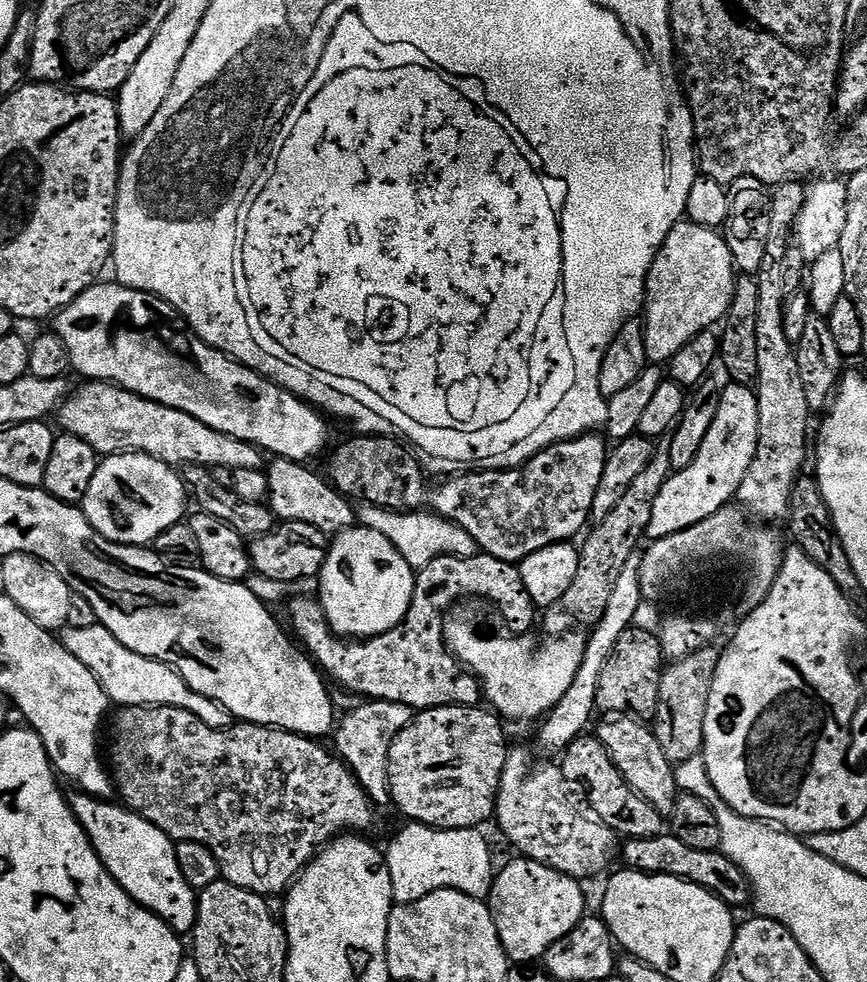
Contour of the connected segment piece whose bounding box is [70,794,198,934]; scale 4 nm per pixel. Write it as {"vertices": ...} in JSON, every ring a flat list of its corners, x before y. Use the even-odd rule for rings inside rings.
{"vertices":[[83,794,71,797,72,813,83,826,92,849,108,873,116,879,118,886,122,886,122,890,126,890,134,902,165,920,178,934,191,933,192,927,196,925,198,892,186,882,186,878,182,878,182,870,178,870,177,841,158,830,158,826,146,822,146,818,137,812,119,803,108,803,112,802]]}

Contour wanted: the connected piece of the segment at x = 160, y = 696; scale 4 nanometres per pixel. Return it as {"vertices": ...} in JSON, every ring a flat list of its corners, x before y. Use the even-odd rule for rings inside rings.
{"vertices":[[97,623,90,630,74,630,65,627,58,639,66,651,74,654,82,666,86,666,88,675,97,680,109,701,116,706,159,706,161,708,181,708,194,714,206,726,211,728,231,728,234,718,225,708,220,707,215,699,203,696,200,692,188,688,189,681,181,676,175,668,146,658,126,646,113,629]]}

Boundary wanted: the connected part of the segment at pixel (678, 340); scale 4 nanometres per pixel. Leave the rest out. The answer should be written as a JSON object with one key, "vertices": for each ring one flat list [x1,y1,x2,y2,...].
{"vertices":[[691,222,676,224,666,234,644,287,642,323,649,361,656,366,667,365,686,342,715,329,730,310,737,279,730,246,717,229]]}

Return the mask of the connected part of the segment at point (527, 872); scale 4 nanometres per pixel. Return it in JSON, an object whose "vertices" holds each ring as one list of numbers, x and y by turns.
{"vertices":[[515,858,504,869,495,873,492,890,486,897,488,908,492,911,494,926,498,930,498,938,504,947,504,953,509,961,516,966,528,966,531,960,539,961,558,942,558,938,566,938,574,926,584,919,584,888,581,881,572,876,562,874,542,862,534,862,527,858]]}

